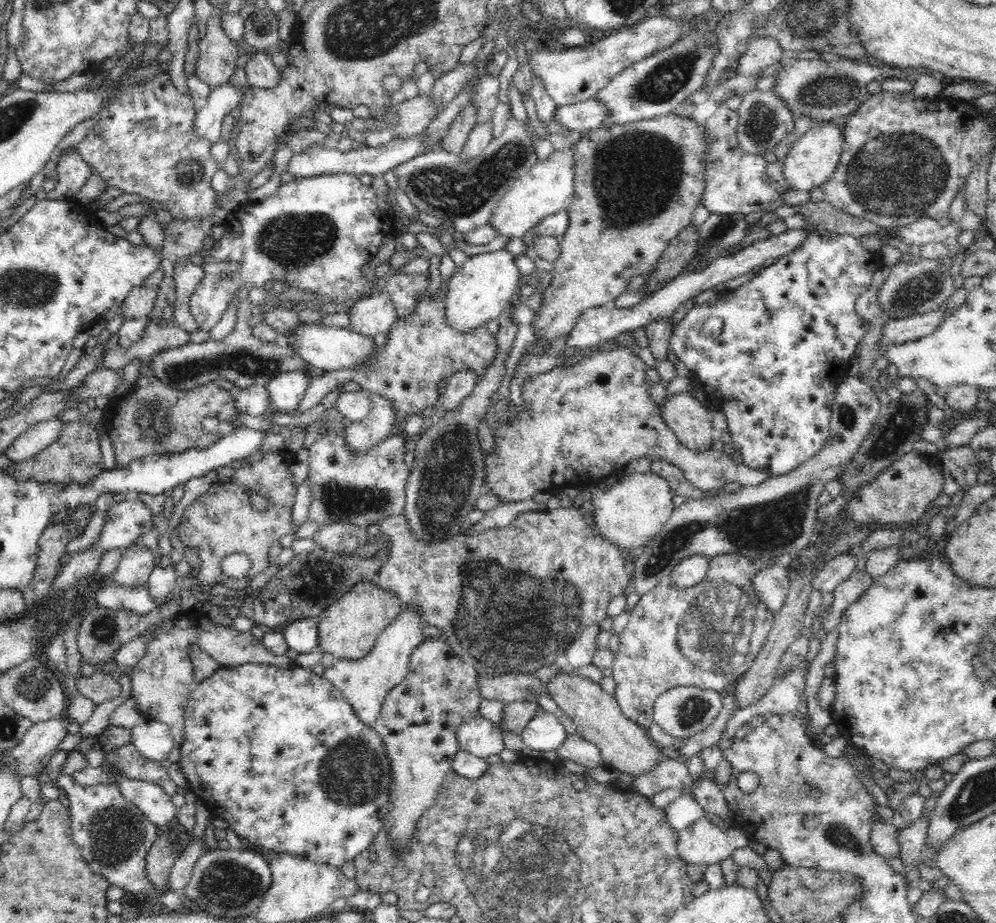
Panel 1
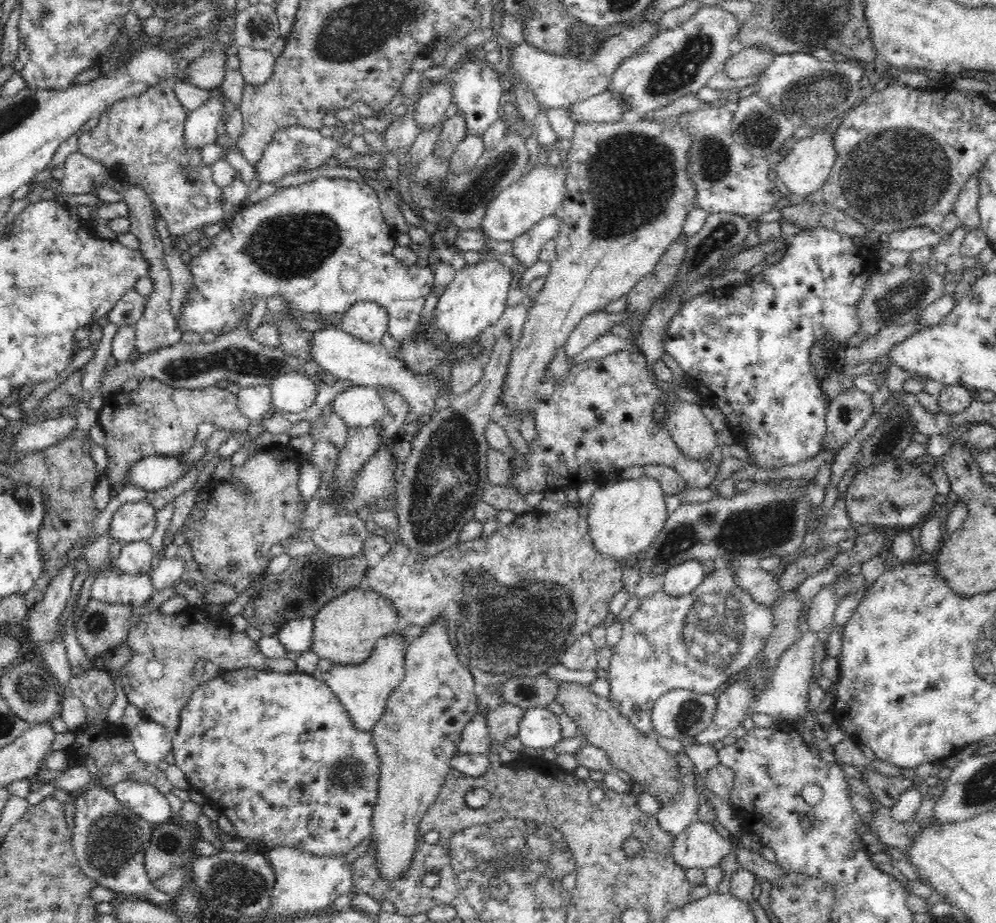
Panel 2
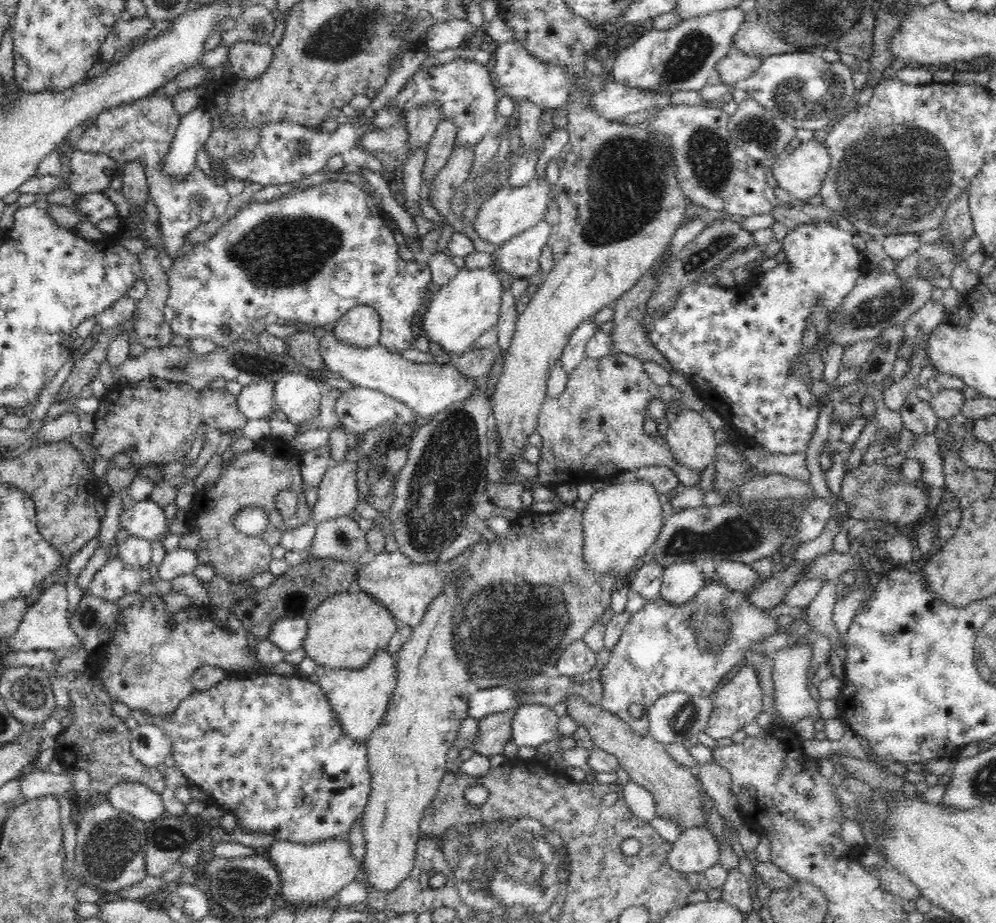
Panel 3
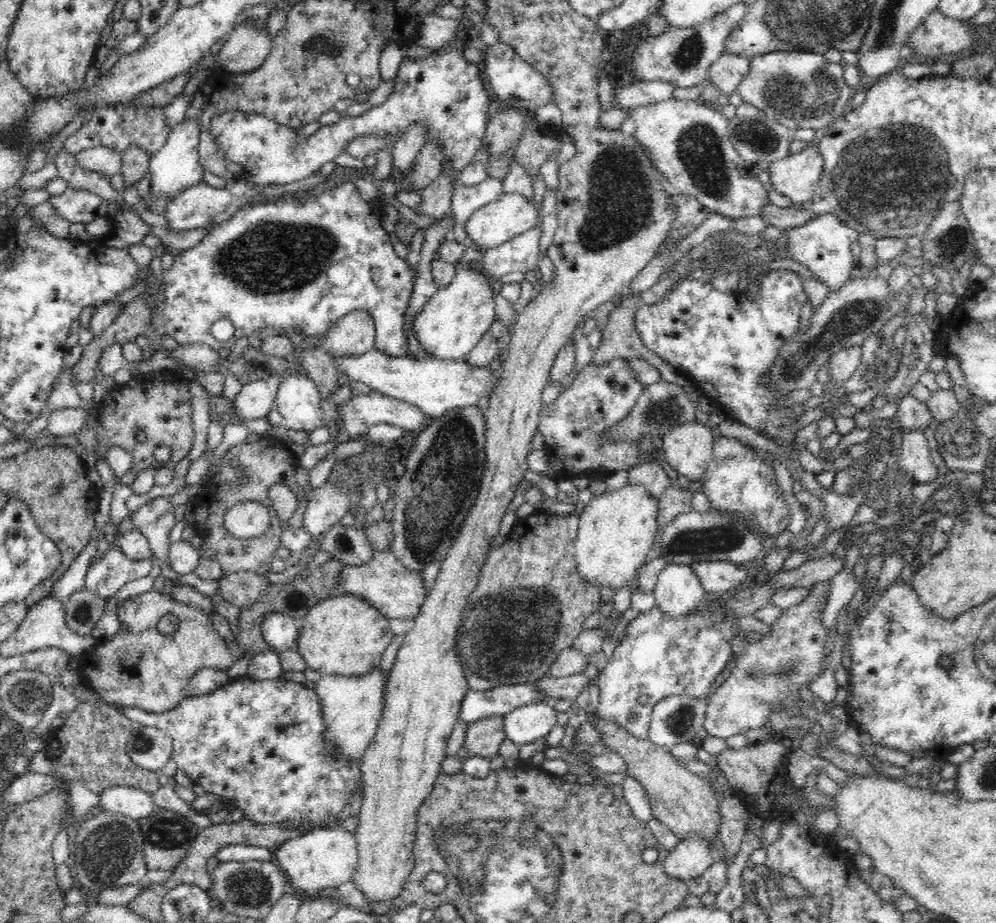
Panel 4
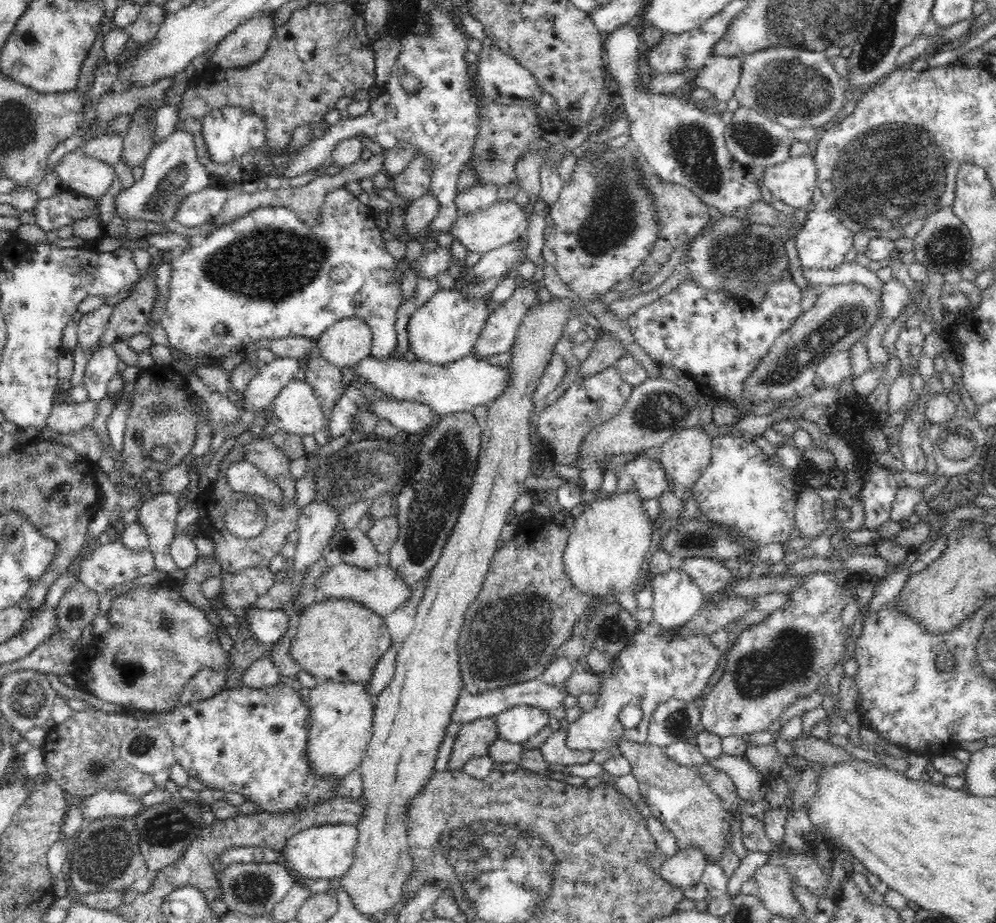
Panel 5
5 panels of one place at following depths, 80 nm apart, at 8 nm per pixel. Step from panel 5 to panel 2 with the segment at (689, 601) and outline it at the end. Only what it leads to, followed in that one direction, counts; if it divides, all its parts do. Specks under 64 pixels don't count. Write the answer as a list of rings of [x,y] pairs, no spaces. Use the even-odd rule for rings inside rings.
[[[688,560],[672,566],[664,573],[663,591],[668,596],[686,596],[692,594],[706,578],[700,560]]]

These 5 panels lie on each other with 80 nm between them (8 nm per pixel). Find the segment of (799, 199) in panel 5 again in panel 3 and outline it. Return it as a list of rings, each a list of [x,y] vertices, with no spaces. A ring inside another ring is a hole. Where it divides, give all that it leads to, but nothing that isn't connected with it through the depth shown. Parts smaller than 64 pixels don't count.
[[[822,136],[801,142],[791,154],[784,155],[771,168],[777,187],[786,190],[793,202],[803,203],[821,192],[831,158]]]

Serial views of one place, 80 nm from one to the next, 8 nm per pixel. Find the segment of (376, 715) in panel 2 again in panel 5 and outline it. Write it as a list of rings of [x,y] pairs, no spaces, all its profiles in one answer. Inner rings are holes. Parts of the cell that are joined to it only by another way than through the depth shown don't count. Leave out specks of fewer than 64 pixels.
[[[318,679],[308,701],[310,730],[308,730],[305,758],[313,774],[323,778],[344,778],[358,768],[372,738],[376,707],[368,693],[368,683],[342,683]]]

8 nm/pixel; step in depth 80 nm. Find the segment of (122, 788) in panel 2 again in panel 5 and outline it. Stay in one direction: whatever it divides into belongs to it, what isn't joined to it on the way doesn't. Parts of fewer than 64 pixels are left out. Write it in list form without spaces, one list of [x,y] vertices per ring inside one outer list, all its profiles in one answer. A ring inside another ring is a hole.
[[[100,791],[86,797],[82,802],[84,823],[106,816],[134,818],[144,805],[138,803],[138,797],[123,791]]]

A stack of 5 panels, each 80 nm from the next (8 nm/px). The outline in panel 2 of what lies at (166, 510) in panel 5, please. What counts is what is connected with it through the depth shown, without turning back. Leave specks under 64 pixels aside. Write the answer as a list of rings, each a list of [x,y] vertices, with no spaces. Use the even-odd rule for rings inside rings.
[[[147,500],[115,507],[109,524],[111,536],[125,543],[147,541],[156,530],[156,512],[157,509]]]

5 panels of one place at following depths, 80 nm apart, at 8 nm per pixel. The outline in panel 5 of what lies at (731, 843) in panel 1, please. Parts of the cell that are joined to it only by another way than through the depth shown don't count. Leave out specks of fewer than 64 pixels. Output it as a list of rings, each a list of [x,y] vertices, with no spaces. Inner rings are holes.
[[[692,846],[686,850],[678,850],[674,856],[667,858],[661,866],[661,875],[676,891],[683,892],[701,881],[707,864],[704,853]]]

